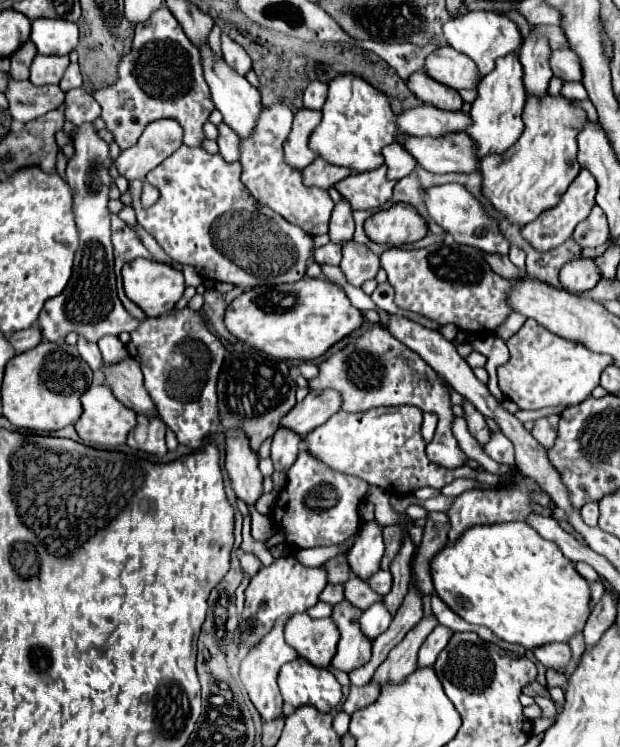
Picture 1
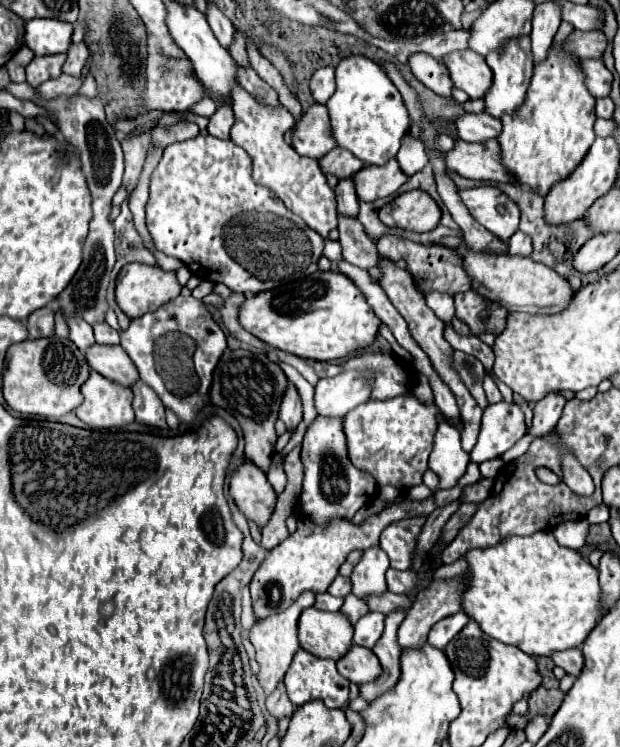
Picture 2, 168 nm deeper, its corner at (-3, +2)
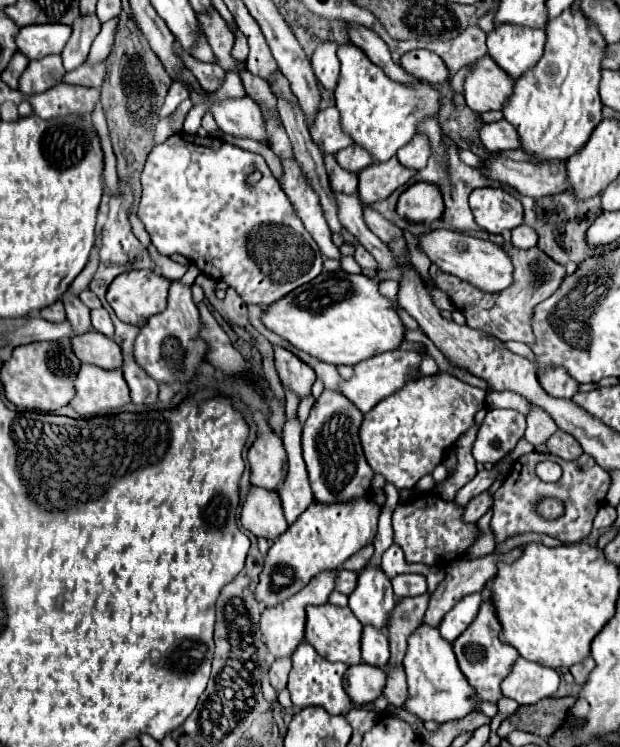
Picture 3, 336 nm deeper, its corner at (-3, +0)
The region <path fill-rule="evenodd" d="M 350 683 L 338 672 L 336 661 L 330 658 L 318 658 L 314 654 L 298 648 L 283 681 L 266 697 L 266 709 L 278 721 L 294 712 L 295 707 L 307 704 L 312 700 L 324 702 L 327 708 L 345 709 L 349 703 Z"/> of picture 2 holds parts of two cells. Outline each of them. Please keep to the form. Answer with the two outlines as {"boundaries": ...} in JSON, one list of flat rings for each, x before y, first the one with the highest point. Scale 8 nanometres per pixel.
{"boundaries":[[[298,648,296,654,292,657,292,662,286,672,283,683,287,688,290,702,294,707,307,704,312,700,324,702,327,708,345,709,349,703,350,683,348,679,340,675,338,672,336,661,330,658,318,658,314,654]],[[283,681,279,682,276,689,267,695,265,706,267,712,278,721,294,712,294,704,290,702,287,688,285,688]]]}

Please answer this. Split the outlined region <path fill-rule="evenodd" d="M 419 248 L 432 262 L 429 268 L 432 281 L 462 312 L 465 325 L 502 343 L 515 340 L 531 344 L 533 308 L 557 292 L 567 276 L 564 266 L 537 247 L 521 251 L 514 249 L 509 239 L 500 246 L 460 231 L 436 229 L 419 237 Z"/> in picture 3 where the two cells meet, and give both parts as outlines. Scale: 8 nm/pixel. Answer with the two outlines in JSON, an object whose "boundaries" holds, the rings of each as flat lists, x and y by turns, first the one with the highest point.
{"boundaries":[[[436,229,419,237,419,248,440,270,465,280,466,283,489,295,507,290,514,283,514,265,502,246,460,231]],[[507,239,502,248,512,257,514,283,507,290,496,292,495,295,489,295,478,290,478,288,472,287,465,280,440,270,440,267,433,263,429,268,429,275,435,286,448,295,455,309,462,312,465,325,468,328,484,332,484,335,501,340,502,343,515,340,528,345,533,341,532,327,530,327,533,308,558,291,558,288,560,288,564,278,567,276,565,267,554,262,552,258,549,258,548,255,545,255,537,247,532,247,528,251,521,251,514,249,511,241]]]}

